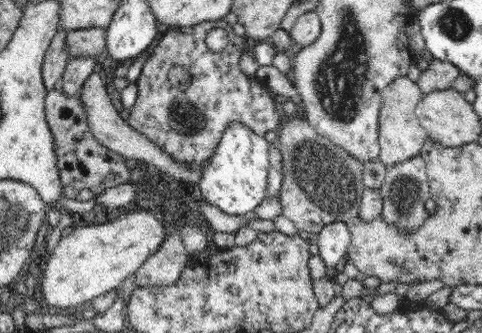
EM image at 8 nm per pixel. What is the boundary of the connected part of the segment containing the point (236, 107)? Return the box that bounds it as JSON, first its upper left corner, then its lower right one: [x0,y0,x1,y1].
[128,18,282,165]

